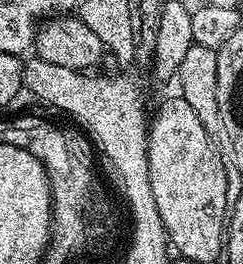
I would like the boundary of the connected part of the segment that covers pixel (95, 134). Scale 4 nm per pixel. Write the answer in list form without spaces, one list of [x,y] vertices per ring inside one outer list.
[[[32,56],[23,67],[23,89],[40,97],[47,105],[71,113],[71,117],[91,136],[94,148],[106,151],[114,158],[115,166],[130,179],[147,181],[147,131],[149,113],[143,110],[143,93],[135,81],[127,77],[94,77],[95,73],[70,70]]]

